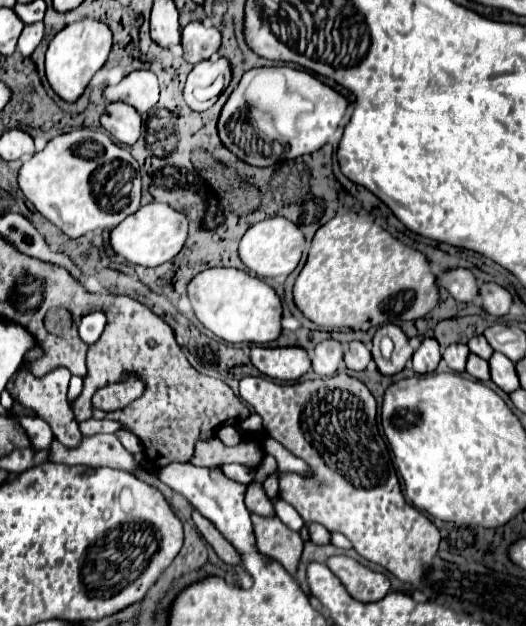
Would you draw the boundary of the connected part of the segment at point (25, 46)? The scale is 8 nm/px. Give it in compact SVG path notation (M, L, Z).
M35 22L35 24L29 24L23 28L21 36L19 36L19 44L17 44L17 50L23 54L23 56L31 56L33 50L39 46L43 38L43 22Z

